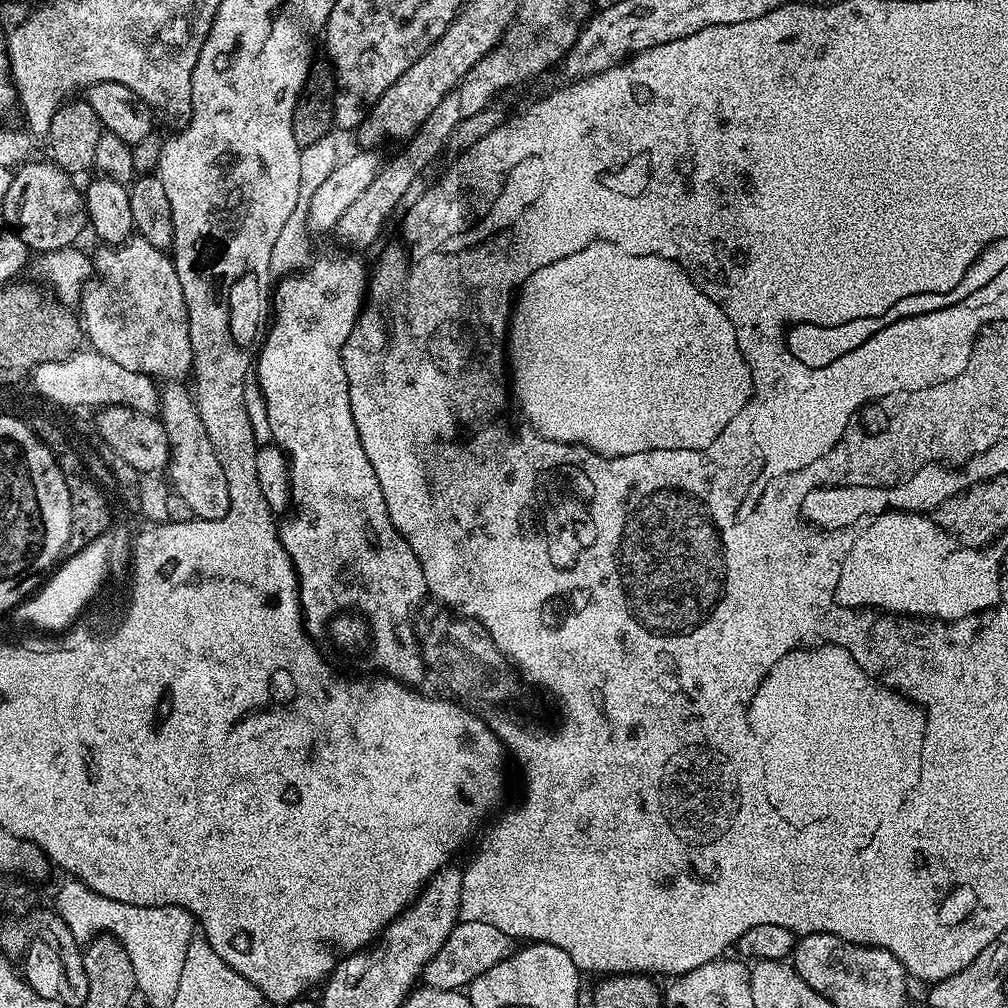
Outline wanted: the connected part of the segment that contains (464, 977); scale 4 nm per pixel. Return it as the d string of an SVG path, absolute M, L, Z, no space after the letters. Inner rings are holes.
M460 920L454 930L450 930L450 938L442 942L442 948L434 958L424 968L422 977L423 983L429 988L438 990L457 990L467 989L478 974L486 974L490 966L498 966L514 950L513 937L502 934L502 930L497 930L495 926L486 926L486 922L466 922Z

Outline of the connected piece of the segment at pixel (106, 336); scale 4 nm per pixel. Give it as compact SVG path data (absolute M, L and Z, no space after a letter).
M135 234L122 244L97 249L94 279L85 287L78 305L91 351L126 366L126 370L162 376L166 382L187 377L192 370L188 311L171 255Z

